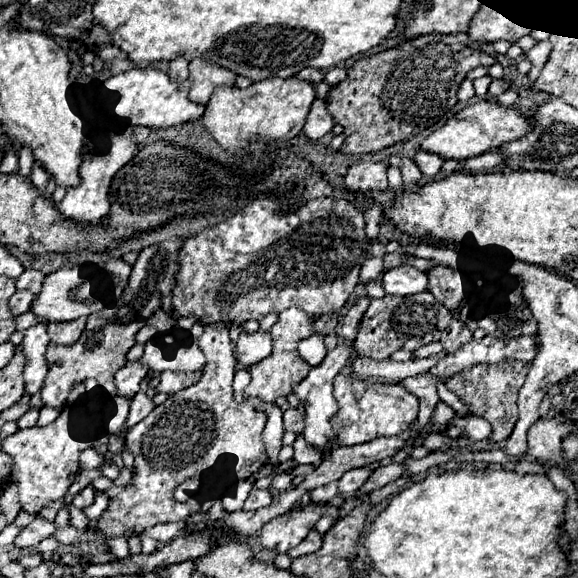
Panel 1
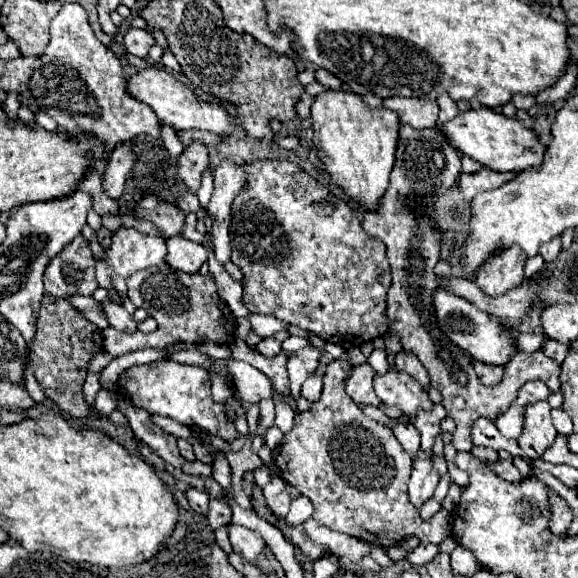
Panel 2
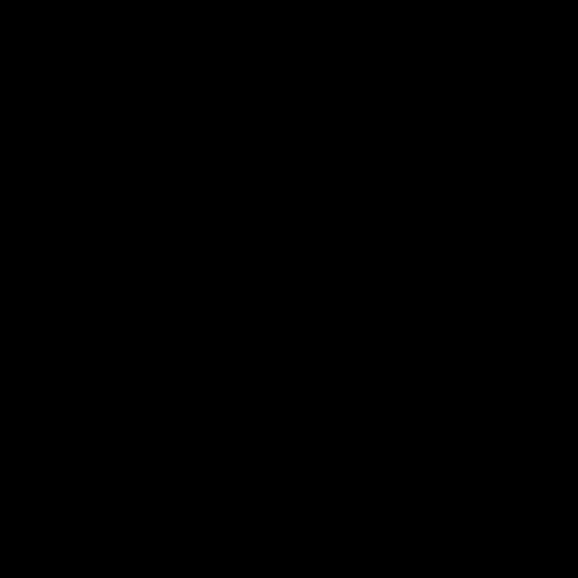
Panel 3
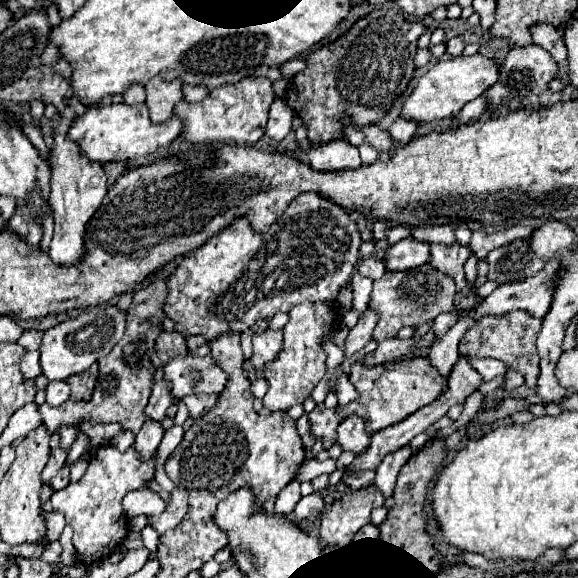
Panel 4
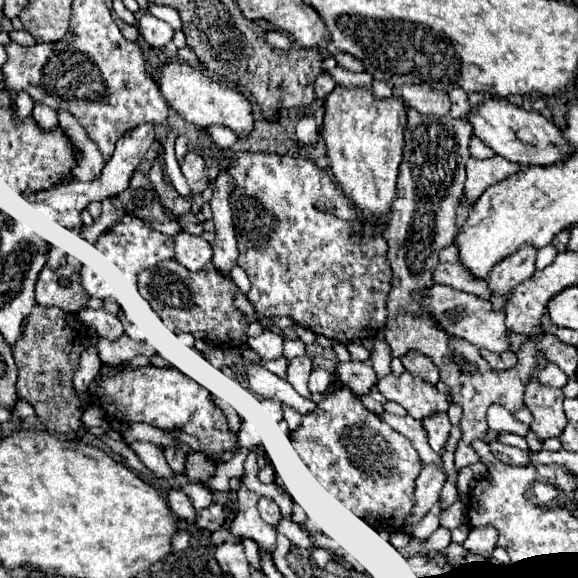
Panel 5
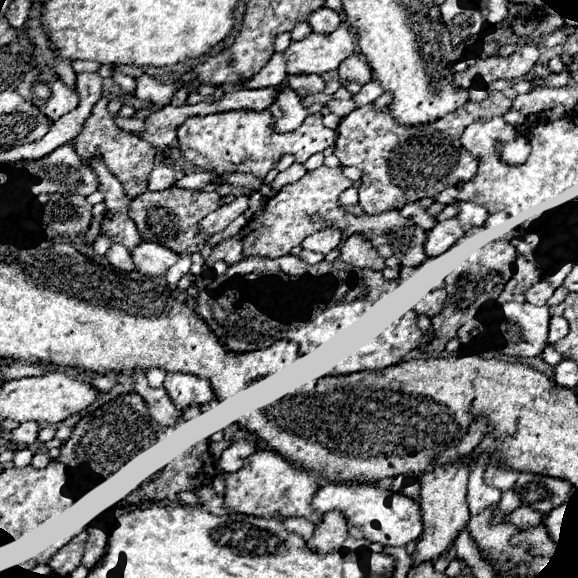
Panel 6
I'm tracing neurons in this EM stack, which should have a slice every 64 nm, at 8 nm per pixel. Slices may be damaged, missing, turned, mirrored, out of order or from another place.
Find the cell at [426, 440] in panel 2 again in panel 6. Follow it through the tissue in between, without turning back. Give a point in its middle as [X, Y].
[445, 232]

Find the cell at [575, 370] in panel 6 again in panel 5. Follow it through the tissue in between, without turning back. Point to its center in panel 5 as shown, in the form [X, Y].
[573, 308]

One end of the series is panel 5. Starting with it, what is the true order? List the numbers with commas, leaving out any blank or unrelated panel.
5, 2, 1, 4, 6

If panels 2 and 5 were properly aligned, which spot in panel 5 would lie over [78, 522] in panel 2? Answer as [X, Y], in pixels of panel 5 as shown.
[61, 538]

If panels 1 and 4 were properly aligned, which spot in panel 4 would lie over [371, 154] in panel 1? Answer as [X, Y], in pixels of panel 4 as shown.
[339, 139]

